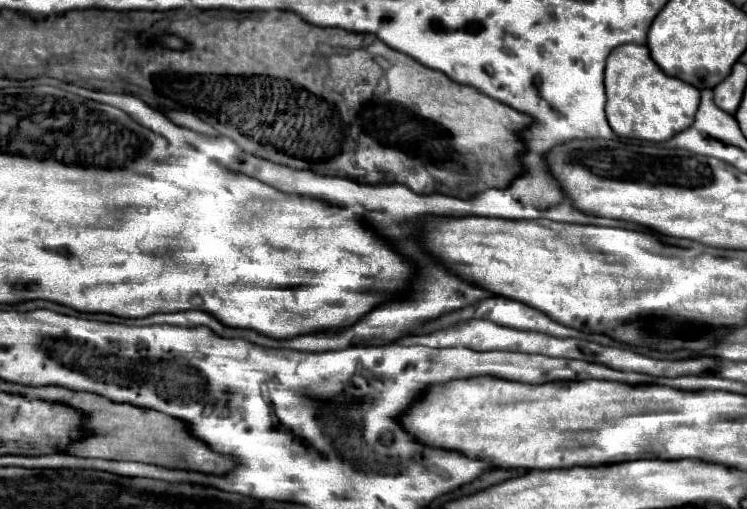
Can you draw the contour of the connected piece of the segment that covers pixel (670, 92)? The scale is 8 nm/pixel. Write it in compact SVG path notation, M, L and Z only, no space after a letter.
M628 43L616 47L608 57L604 77L608 95L606 117L616 135L646 141L666 141L694 123L700 91L660 71L646 45Z

